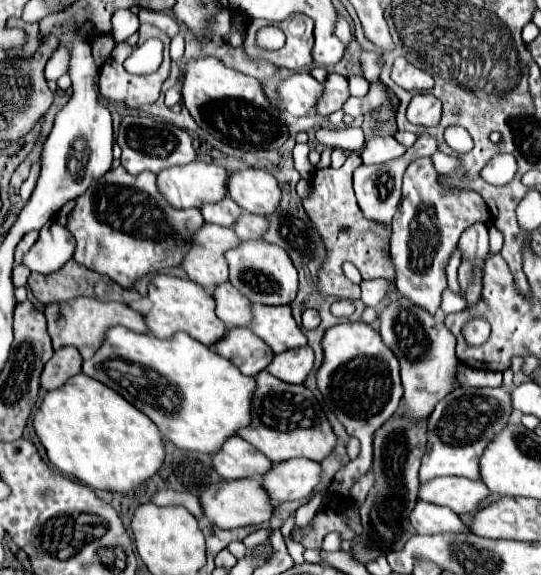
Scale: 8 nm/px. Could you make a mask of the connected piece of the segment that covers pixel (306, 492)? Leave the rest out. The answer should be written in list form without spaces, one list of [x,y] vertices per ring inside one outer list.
[[[289,459],[285,463],[271,463],[271,471],[261,475],[259,481],[273,503],[293,501],[305,499],[313,493],[315,485],[319,483],[319,473],[321,465],[315,461]]]

